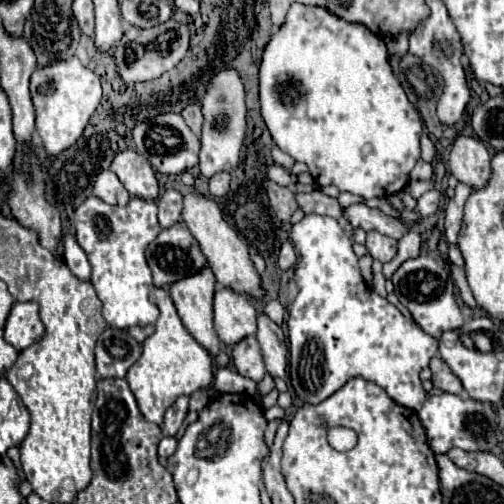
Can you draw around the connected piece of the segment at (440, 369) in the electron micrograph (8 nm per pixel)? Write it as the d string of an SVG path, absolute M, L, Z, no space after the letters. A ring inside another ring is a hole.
M434 356L430 360L430 370L432 370L432 382L434 382L436 388L450 392L450 394L462 392L462 382L458 382L454 372L450 370L450 366L446 366L446 362L442 362L442 358Z

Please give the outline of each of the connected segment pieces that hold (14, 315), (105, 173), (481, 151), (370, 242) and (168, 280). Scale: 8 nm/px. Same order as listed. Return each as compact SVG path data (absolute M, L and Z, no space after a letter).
M16 302L4 326L4 340L18 352L38 342L44 336L44 326L38 316L36 302Z
M102 170L94 182L94 188L92 188L94 196L102 198L104 202L108 204L118 204L118 206L124 206L130 198L128 190L122 186L122 182L118 180L118 176L110 170Z
M458 136L452 144L448 170L472 188L484 188L490 178L490 154L486 146L472 136Z
M368 232L366 238L366 248L370 252L372 258L380 260L380 262L390 262L396 256L396 244L392 238L386 238L384 234L378 232Z
M176 222L170 230L162 230L146 248L146 260L152 270L154 286L168 286L196 274L206 264L198 242L184 222Z

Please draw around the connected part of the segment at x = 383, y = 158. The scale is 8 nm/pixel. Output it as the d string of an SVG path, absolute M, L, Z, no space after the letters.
M294 2L286 14L286 22L272 34L270 42L264 46L262 52L262 62L260 62L260 108L262 108L262 118L266 126L270 128L270 134L274 142L290 154L296 162L304 162L310 170L310 174L318 180L320 186L334 184L338 190L352 192L362 198L374 198L374 196L392 196L398 194L402 188L408 186L410 182L410 172L416 166L420 158L420 136L422 136L422 118L414 104L408 100L406 92L402 90L398 78L392 72L392 66L388 62L388 50L384 40L362 26L360 22L342 22L336 14L330 14L330 10L322 10L320 6L306 6L300 2Z

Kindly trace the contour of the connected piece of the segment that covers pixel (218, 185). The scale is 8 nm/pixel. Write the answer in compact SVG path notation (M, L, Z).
M228 172L214 174L210 178L210 194L212 196L224 196L228 192L228 184L230 184L230 174Z

